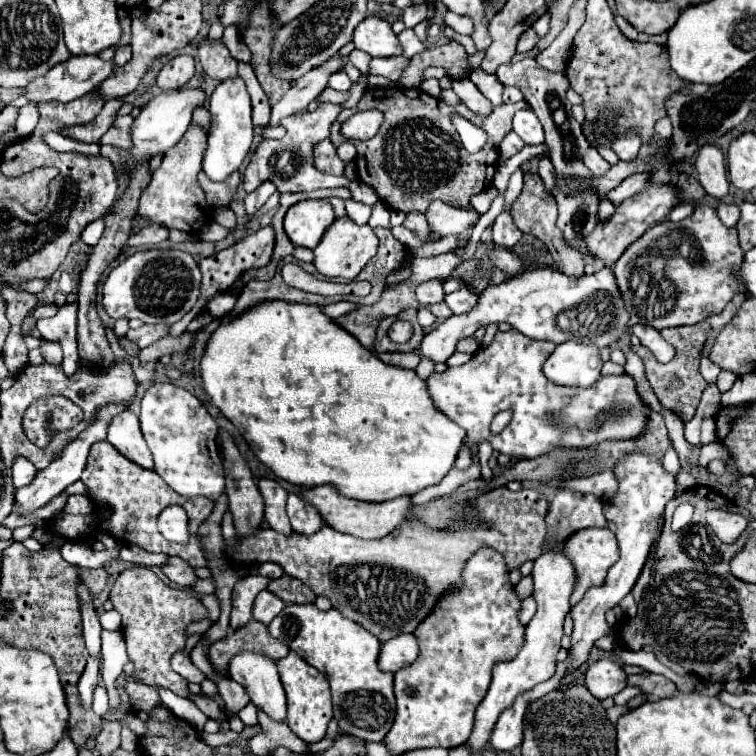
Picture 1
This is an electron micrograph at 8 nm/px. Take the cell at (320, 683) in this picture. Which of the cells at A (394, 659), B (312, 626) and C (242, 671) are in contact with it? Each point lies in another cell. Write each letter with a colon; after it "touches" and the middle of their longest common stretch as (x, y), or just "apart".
A: apart
B: touches (322, 673)
C: touches (283, 690)

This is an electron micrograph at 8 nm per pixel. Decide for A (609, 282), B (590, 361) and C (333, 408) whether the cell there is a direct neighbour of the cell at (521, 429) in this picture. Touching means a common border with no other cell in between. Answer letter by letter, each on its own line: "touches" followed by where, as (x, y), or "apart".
A: touches (531, 337)
B: touches (557, 383)
C: touches (444, 414)

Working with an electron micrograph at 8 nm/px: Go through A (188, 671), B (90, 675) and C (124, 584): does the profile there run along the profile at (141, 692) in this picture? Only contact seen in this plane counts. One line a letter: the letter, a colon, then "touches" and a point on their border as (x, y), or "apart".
A: apart
B: apart
C: touches (143, 683)

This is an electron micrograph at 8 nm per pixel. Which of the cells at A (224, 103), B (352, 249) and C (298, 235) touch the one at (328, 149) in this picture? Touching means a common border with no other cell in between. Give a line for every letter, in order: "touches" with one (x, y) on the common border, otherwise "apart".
A: apart
B: apart
C: apart

